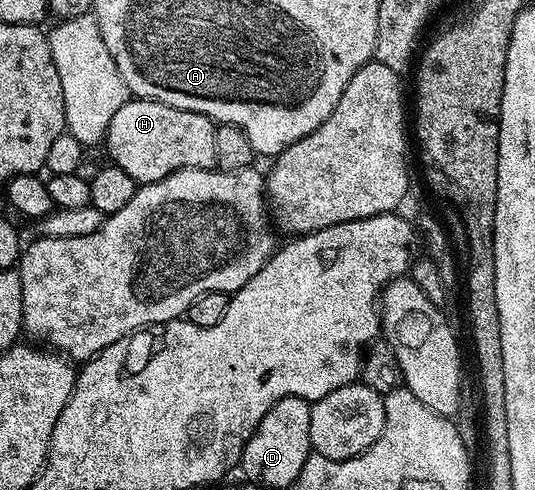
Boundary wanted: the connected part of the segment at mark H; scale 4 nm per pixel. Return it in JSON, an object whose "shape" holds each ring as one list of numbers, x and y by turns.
{"shape":[[129,98,110,118,106,156,115,167,126,170,137,185,153,184,183,168,212,168,216,163,215,133,216,124,208,116,171,108,157,100]]}

